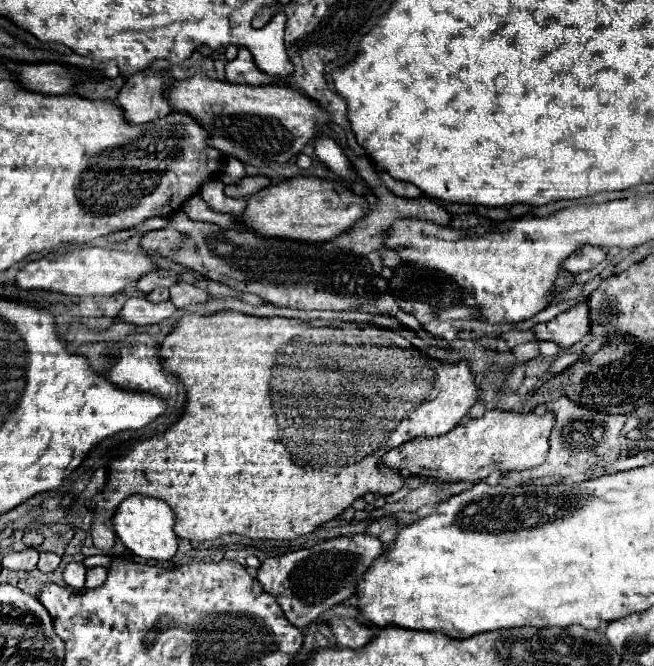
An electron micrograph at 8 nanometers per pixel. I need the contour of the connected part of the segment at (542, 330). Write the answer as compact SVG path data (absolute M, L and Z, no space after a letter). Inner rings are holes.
M578 303L556 319L534 325L534 335L538 341L554 341L566 351L576 345L586 333L590 333L588 323L588 307L586 303Z

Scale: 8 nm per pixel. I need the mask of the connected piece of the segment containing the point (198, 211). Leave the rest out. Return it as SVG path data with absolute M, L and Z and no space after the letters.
M192 195L192 199L188 199L188 203L182 207L182 211L190 217L190 219L196 219L196 221L208 221L208 223L216 223L220 227L226 227L226 229L242 229L232 215L224 215L224 213L218 213L214 209L210 209L200 195Z

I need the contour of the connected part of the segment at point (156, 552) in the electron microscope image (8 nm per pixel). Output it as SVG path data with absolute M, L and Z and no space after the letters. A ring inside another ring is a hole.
M132 495L124 499L114 513L114 529L116 535L122 539L122 543L138 557L142 559L152 559L152 561L170 561L174 559L178 551L178 537L174 533L174 511L164 503L162 499L154 497L144 497L144 495Z

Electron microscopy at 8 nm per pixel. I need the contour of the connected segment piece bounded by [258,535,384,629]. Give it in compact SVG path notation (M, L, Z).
M370 535L336 537L320 541L310 549L264 559L258 569L258 581L270 595L276 597L282 611L286 613L286 619L292 625L304 629L312 621L316 621L326 609L332 609L334 605L350 599L354 595L356 581L364 575L372 561L380 557L382 551L384 549L380 539Z

